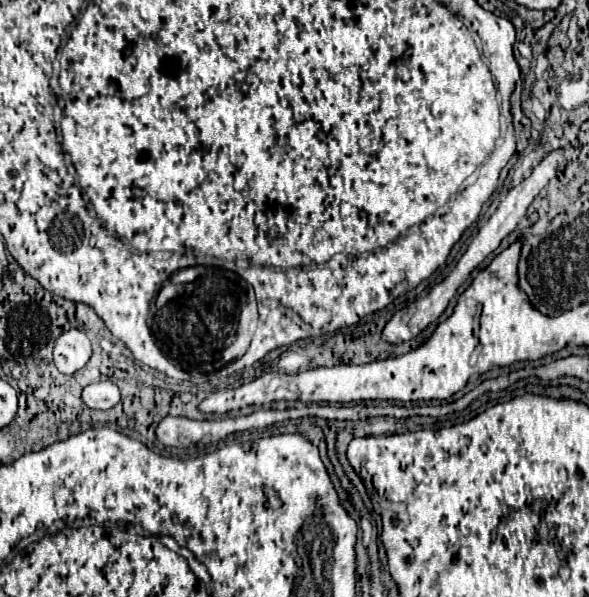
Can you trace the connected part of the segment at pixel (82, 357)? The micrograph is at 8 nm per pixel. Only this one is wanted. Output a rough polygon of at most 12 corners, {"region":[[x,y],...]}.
{"region":[[82,330],[64,332],[54,346],[62,374],[84,368],[92,346]]}

